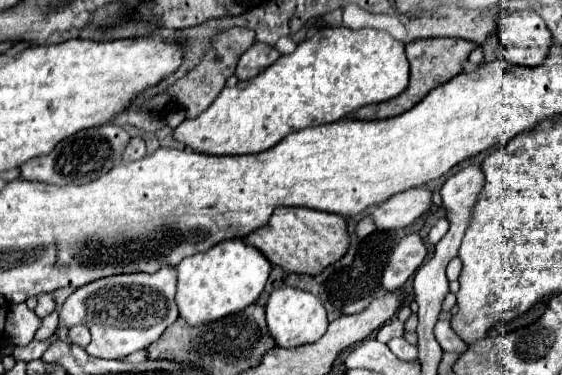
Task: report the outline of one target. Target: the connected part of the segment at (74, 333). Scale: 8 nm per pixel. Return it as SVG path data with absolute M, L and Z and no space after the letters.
M75 325L75 327L71 327L69 337L71 337L71 343L75 343L79 347L87 347L89 341L91 341L91 333L89 333L87 325Z

